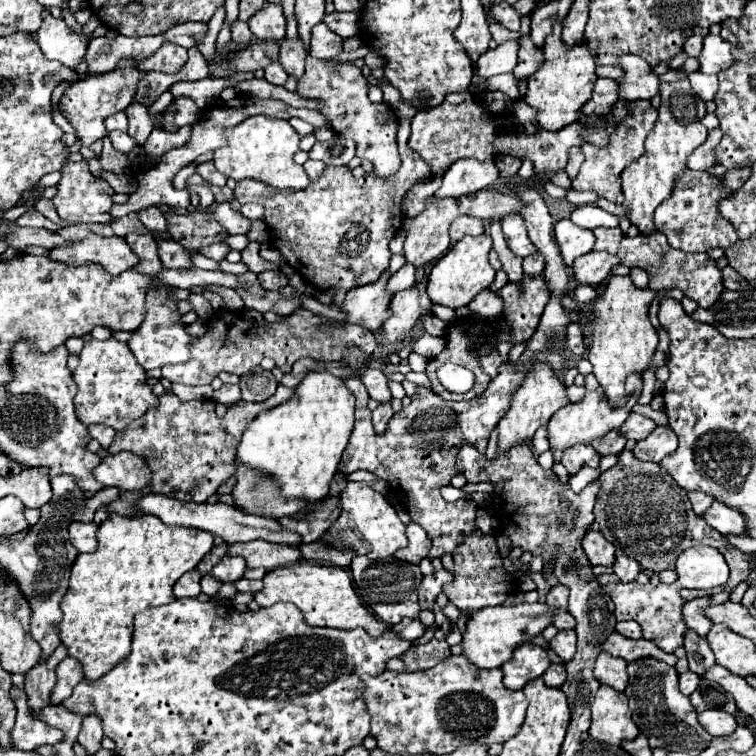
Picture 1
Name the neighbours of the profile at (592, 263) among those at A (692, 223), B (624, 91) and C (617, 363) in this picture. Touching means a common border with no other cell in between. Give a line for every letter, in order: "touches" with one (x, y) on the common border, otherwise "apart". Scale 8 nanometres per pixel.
A: apart
B: apart
C: touches (605, 280)

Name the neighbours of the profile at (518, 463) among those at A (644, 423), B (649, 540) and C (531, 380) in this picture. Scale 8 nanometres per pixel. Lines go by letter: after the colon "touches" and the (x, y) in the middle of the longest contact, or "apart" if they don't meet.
A: apart
B: touches (594, 503)
C: touches (512, 446)

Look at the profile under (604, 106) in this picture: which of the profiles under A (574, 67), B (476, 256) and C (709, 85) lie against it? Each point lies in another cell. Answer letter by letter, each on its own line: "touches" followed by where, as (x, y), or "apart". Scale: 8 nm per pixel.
A: touches (590, 96)
B: apart
C: apart

